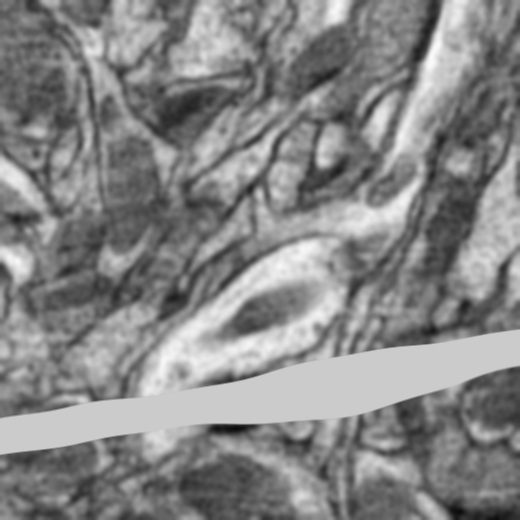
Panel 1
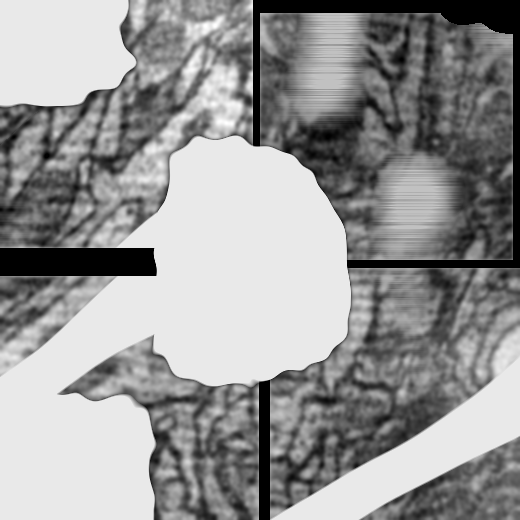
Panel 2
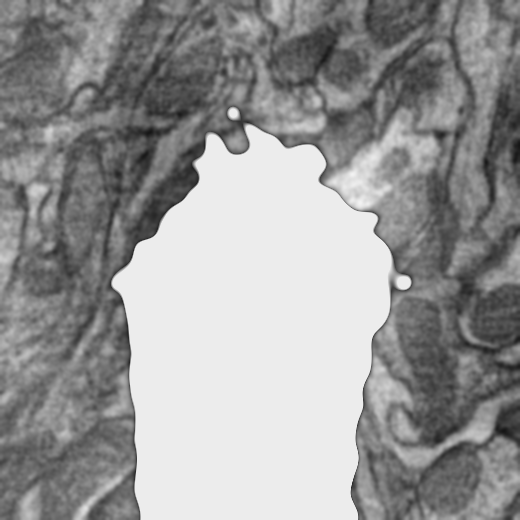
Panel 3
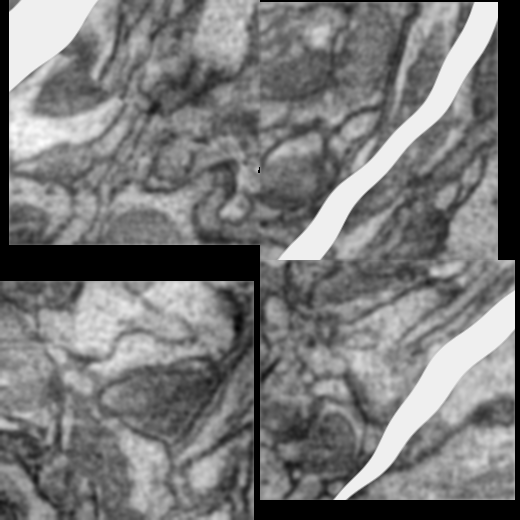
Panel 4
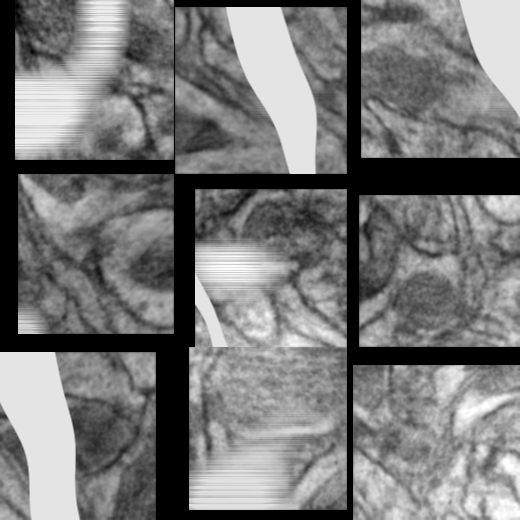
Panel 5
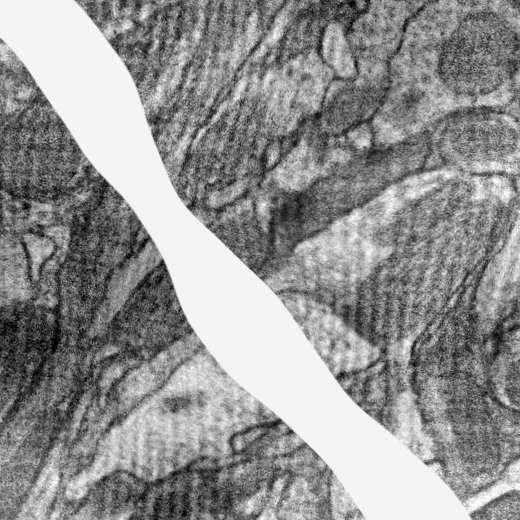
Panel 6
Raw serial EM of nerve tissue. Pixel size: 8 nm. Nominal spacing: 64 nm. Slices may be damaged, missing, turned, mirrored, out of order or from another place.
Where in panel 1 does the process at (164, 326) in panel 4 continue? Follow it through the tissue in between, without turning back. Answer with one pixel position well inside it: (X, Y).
(130, 36)

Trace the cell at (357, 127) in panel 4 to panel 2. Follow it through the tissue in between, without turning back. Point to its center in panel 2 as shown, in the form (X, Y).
(189, 73)

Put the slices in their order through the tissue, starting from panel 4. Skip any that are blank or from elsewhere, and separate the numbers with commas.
4, 5, 1, 2, 3, 6

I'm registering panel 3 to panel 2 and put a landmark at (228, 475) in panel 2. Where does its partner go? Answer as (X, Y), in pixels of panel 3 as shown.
(374, 406)

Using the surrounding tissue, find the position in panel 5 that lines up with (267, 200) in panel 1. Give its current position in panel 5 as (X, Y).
(188, 28)

